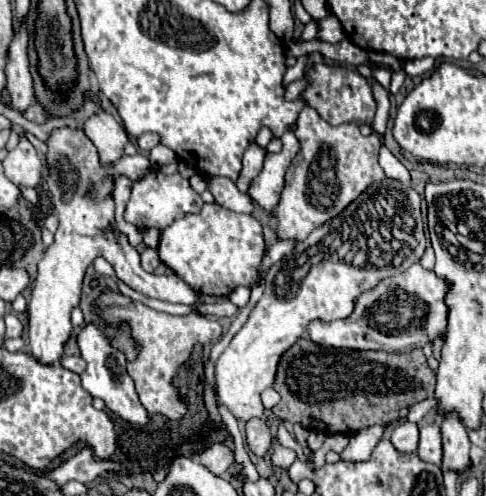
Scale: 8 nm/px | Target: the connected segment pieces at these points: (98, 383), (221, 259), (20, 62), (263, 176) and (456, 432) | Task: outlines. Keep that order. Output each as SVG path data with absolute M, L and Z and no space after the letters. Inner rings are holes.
M90 322L84 324L80 334L78 334L78 346L82 352L82 358L86 360L86 370L82 374L82 386L96 398L102 398L106 402L106 406L118 414L120 418L124 418L130 424L140 424L144 426L148 422L148 412L144 410L144 406L138 400L138 394L134 390L134 382L126 372L126 356L112 346L112 340L106 336L106 332L102 330L100 324Z
M204 204L202 212L184 216L162 230L160 260L172 268L192 290L200 294L226 296L238 286L252 286L264 256L262 226L250 214L232 212L220 204Z
M26 18L22 20L20 32L14 36L10 50L8 50L8 66L6 66L6 78L8 78L8 94L12 100L12 106L16 110L26 110L34 102L34 80L30 74L30 60L28 60L28 28Z
M268 154L264 160L262 172L250 182L248 194L250 198L262 206L268 214L274 212L274 208L280 202L280 192L284 188L284 174L286 168L292 164L292 158L280 158L282 154Z
M448 416L448 420L442 420L442 444L444 444L444 470L456 470L464 472L470 466L470 440L468 430L456 416Z

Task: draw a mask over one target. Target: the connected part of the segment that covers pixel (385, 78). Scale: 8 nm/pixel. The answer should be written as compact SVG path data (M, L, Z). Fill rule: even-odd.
M370 64L370 70L372 70L372 76L384 86L384 88L388 88L390 86L390 72L386 70L386 68L382 68L382 66L378 66L378 64Z

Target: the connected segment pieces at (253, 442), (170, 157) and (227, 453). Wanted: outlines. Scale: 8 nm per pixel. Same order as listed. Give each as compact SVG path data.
M252 418L246 424L246 436L248 436L248 446L256 456L266 456L266 452L270 450L270 430L266 426L264 420L260 418Z
M158 144L158 146L150 152L150 160L152 160L154 168L158 168L158 166L162 166L162 164L176 162L178 158L176 158L174 150L170 150L170 148L168 148L168 146L164 146L164 144Z
M222 444L222 446L210 446L208 450L200 452L198 458L216 476L222 476L234 464L234 452L226 444Z

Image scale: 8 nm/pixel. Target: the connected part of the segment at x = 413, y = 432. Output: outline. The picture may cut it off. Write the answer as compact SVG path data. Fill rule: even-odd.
M400 422L394 432L392 432L392 444L398 452L416 452L418 448L418 438L420 438L420 432L418 432L418 424L414 422Z

